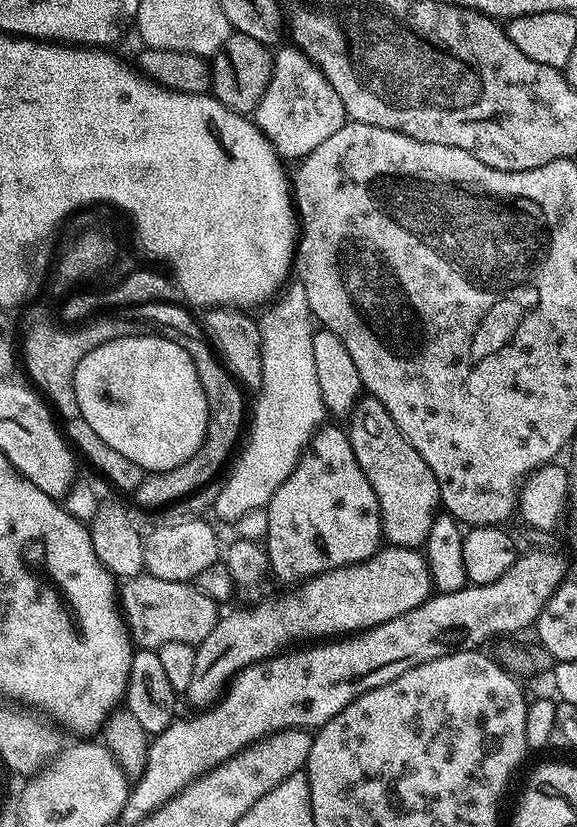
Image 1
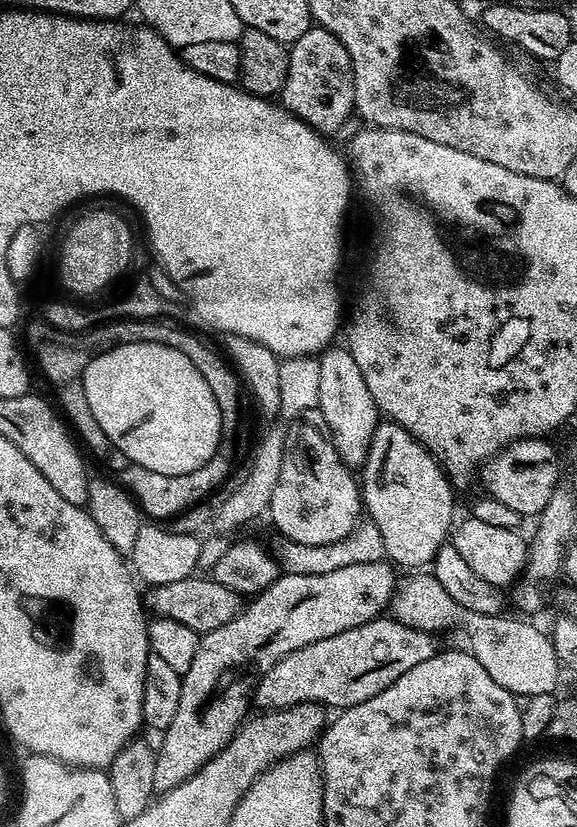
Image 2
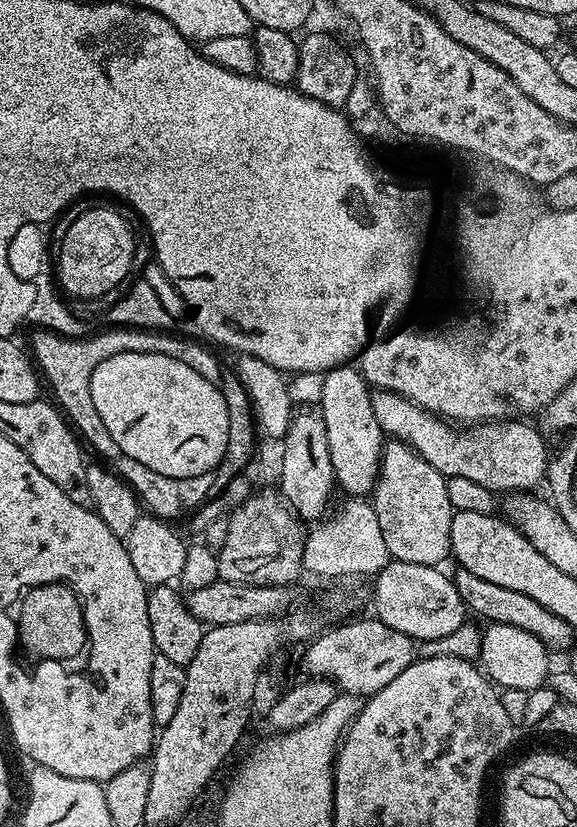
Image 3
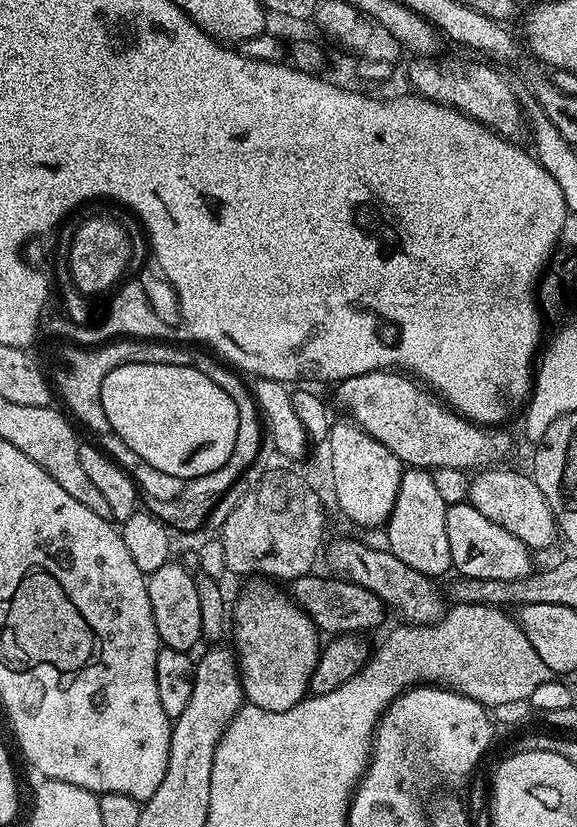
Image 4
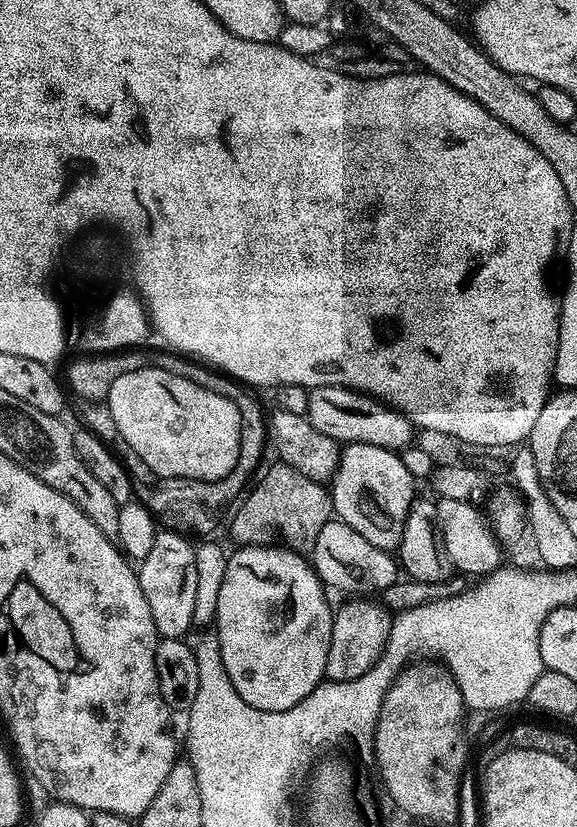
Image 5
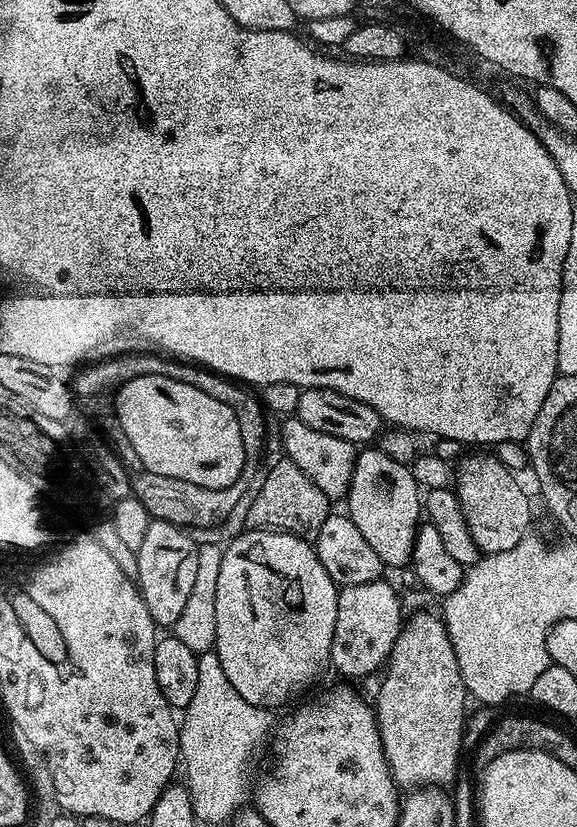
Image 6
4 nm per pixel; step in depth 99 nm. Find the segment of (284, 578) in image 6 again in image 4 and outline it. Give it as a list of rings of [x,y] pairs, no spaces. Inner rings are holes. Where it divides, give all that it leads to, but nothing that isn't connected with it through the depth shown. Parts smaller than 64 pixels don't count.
[[[258,585],[252,587],[250,590],[246,591],[242,599],[240,599],[235,608],[233,605],[232,608],[232,626],[234,622],[234,650],[237,654],[237,664],[240,668],[240,680],[243,682],[243,692],[245,699],[260,709],[264,710],[274,710],[275,713],[281,713],[284,710],[292,709],[294,705],[297,704],[300,700],[304,699],[304,697],[309,693],[310,680],[311,676],[315,670],[315,666],[320,658],[321,649],[322,649],[322,641],[320,642],[320,631],[317,628],[316,624],[313,623],[312,619],[305,612],[301,611],[299,607],[295,604],[295,601],[290,599],[289,597],[282,598],[281,594],[272,590],[268,586]]]

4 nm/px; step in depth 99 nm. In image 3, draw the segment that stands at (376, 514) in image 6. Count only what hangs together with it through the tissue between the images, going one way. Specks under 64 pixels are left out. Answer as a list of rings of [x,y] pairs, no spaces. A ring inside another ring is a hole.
[[[341,366],[324,373],[318,410],[326,422],[326,442],[330,442],[330,462],[336,471],[336,484],[344,487],[349,497],[367,497],[380,476],[380,456],[386,437],[378,426],[378,418],[374,418],[370,385],[359,367]]]

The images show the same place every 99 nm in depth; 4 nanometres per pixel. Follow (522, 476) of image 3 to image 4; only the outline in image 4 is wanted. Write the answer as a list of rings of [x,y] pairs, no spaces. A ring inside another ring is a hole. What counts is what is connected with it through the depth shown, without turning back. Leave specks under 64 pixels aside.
[[[396,370],[367,372],[341,380],[335,388],[336,404],[344,411],[341,413],[363,432],[382,442],[382,446],[408,468],[480,470],[503,461],[500,459],[512,448],[511,438],[500,432],[504,430],[464,419],[421,387],[411,375]]]

